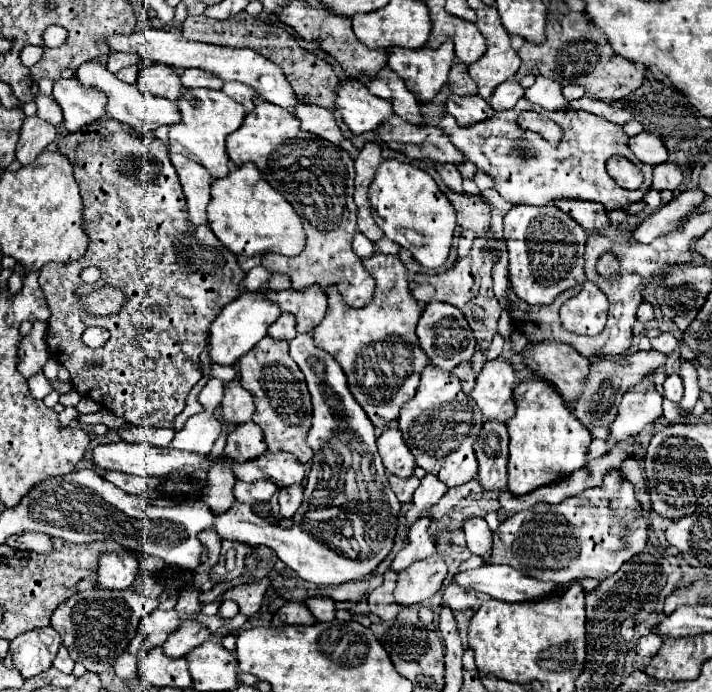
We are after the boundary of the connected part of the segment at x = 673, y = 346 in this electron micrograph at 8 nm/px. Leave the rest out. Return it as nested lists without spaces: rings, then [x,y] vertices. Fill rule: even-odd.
[[[660,333],[658,337],[650,339],[650,343],[652,343],[652,347],[654,347],[656,351],[666,353],[666,355],[678,351],[678,347],[680,347],[680,341],[678,341],[672,333]]]

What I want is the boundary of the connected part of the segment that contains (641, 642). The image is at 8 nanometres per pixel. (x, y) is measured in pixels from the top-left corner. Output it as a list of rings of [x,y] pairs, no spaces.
[[[650,633],[646,637],[640,637],[636,643],[636,653],[642,657],[654,657],[662,645],[662,639],[656,633]]]

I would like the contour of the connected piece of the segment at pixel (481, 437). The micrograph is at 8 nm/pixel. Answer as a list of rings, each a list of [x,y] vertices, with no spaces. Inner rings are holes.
[[[486,421],[476,437],[474,453],[478,459],[478,481],[484,489],[506,489],[508,465],[508,429],[506,423]]]

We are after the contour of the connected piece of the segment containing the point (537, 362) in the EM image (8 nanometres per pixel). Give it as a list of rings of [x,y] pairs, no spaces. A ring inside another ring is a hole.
[[[560,341],[532,345],[526,353],[526,365],[538,377],[548,379],[566,401],[578,401],[586,373],[590,373],[590,359]]]

